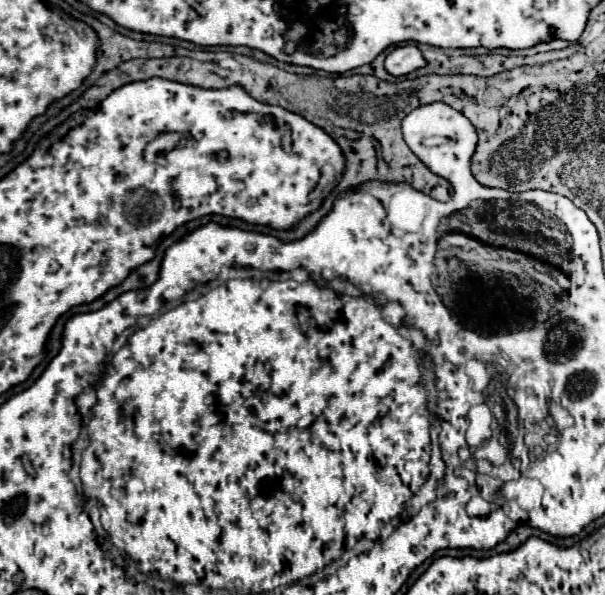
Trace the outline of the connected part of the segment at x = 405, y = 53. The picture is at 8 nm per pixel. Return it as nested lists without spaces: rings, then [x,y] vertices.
[[[398,46],[386,56],[386,72],[392,76],[406,76],[424,66],[426,60],[416,46]]]

